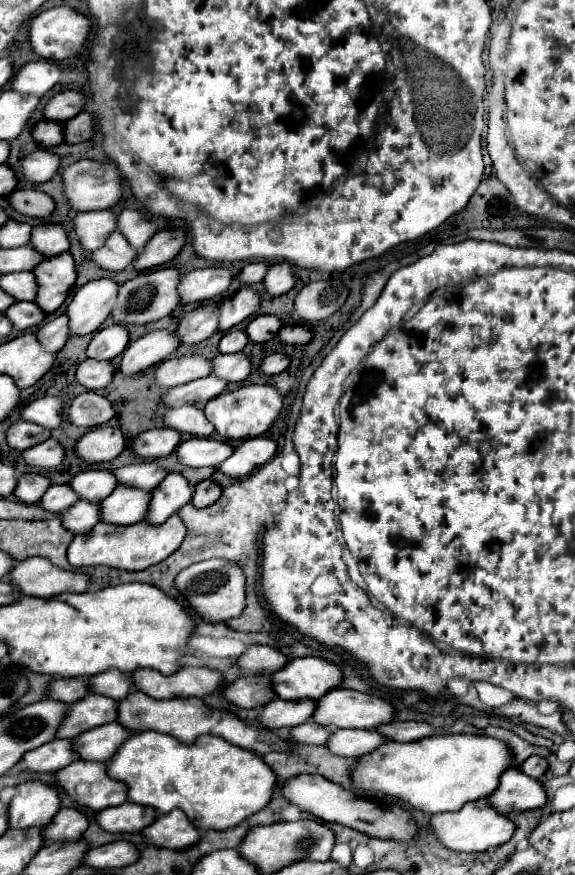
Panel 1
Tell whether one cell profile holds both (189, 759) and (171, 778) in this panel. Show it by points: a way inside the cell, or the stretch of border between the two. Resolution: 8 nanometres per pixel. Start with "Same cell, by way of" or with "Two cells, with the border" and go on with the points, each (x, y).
Same cell, by way of (177, 767)

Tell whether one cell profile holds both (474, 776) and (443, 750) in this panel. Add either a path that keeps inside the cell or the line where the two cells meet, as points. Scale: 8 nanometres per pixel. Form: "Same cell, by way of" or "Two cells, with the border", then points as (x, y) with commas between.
Same cell, by way of (453, 757)

